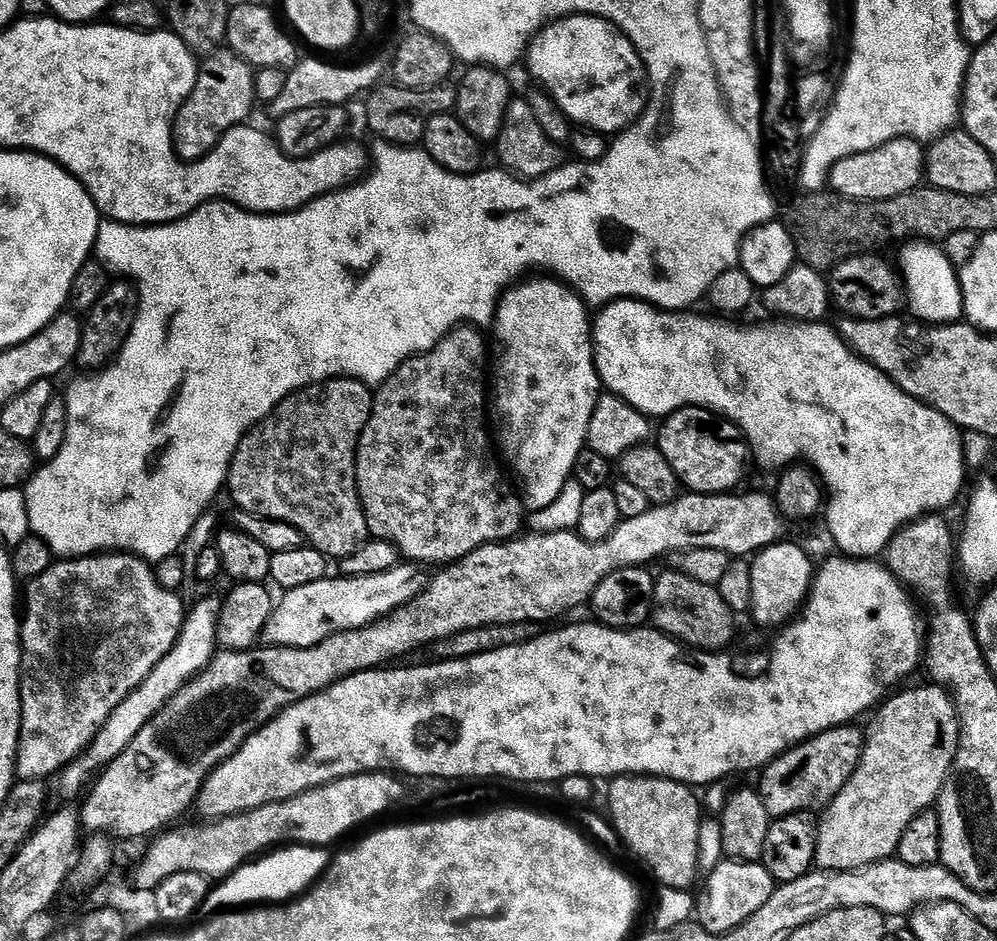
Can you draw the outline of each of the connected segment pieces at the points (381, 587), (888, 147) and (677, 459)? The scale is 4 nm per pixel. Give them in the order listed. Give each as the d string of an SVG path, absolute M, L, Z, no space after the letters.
M400 562L382 574L350 576L340 580L325 578L310 582L310 586L298 586L284 592L281 600L279 597L275 601L266 622L262 633L263 643L278 648L309 648L339 632L366 628L369 624L391 616L396 609L410 603L425 587L425 577L420 577L415 570L415 567Z
M911 138L891 140L861 156L847 156L839 161L840 188L843 195L857 201L879 202L892 200L921 187L926 172L926 152L917 141Z
M680 408L672 412L663 421L660 428L660 441L658 447L660 453L670 462L674 474L685 489L692 492L703 492L705 494L728 494L732 488L744 476L744 467L750 464L750 448L742 439L742 433L737 425L731 422L721 422L716 413L709 412L707 408Z

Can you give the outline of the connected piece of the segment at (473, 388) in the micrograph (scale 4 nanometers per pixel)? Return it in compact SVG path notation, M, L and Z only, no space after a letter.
M461 326L452 329L443 340L437 342L432 351L421 352L413 356L391 378L379 385L372 397L372 413L366 422L364 433L360 435L360 444L356 447L356 489L360 495L360 505L364 511L369 533L377 540L388 540L405 561L415 562L417 565L447 566L455 561L463 560L471 552L487 544L503 544L521 535L523 529L520 527L524 524L526 505L518 495L517 489L515 492L504 481L504 472L500 469L501 461L494 451L494 444L490 439L490 428L488 432L488 424L484 421L484 359L488 356L488 348L484 345L484 336L480 332L483 331L476 326Z

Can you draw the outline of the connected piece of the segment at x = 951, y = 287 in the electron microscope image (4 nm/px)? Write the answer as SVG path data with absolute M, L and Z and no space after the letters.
M916 238L913 244L905 243L900 252L899 271L906 289L906 304L924 324L951 326L961 319L956 313L956 292L960 289L958 268L952 264L939 243Z

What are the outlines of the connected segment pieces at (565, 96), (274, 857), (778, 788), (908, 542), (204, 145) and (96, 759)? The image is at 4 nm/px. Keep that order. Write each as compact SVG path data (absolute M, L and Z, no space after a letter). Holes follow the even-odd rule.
M565 16L549 24L544 31L532 37L526 53L527 60L529 74L538 83L544 84L553 102L573 120L573 125L593 128L605 134L619 134L644 114L648 72L642 58L628 35L600 16Z
M311 844L280 846L259 858L237 868L231 876L223 877L220 884L211 889L199 915L212 918L221 910L236 910L241 906L256 906L261 902L287 902L297 894L316 883L318 877L327 869L330 860L324 857L325 849Z
M856 726L831 728L789 748L763 769L758 791L769 817L823 809L854 774L864 752L865 733Z
M940 514L921 516L919 520L902 528L886 545L887 567L891 568L909 589L917 588L924 596L938 596L952 584L954 536L952 540L952 532L944 518Z
M217 50L203 61L196 85L172 124L172 145L176 155L185 162L200 160L220 141L231 128L239 128L257 103L252 65L231 50Z
M219 599L200 600L193 608L191 605L187 609L184 625L175 646L164 655L162 662L158 662L158 666L154 666L154 670L150 670L147 678L111 712L106 723L100 725L96 736L83 753L59 773L58 781L60 780L62 795L76 796L80 791L83 793L89 781L97 775L98 770L111 764L124 753L126 746L138 734L138 730L142 730L146 722L150 722L159 712L164 711L165 706L176 697L178 690L207 666L218 651L216 626L220 606ZM84 783L86 783L85 788Z

